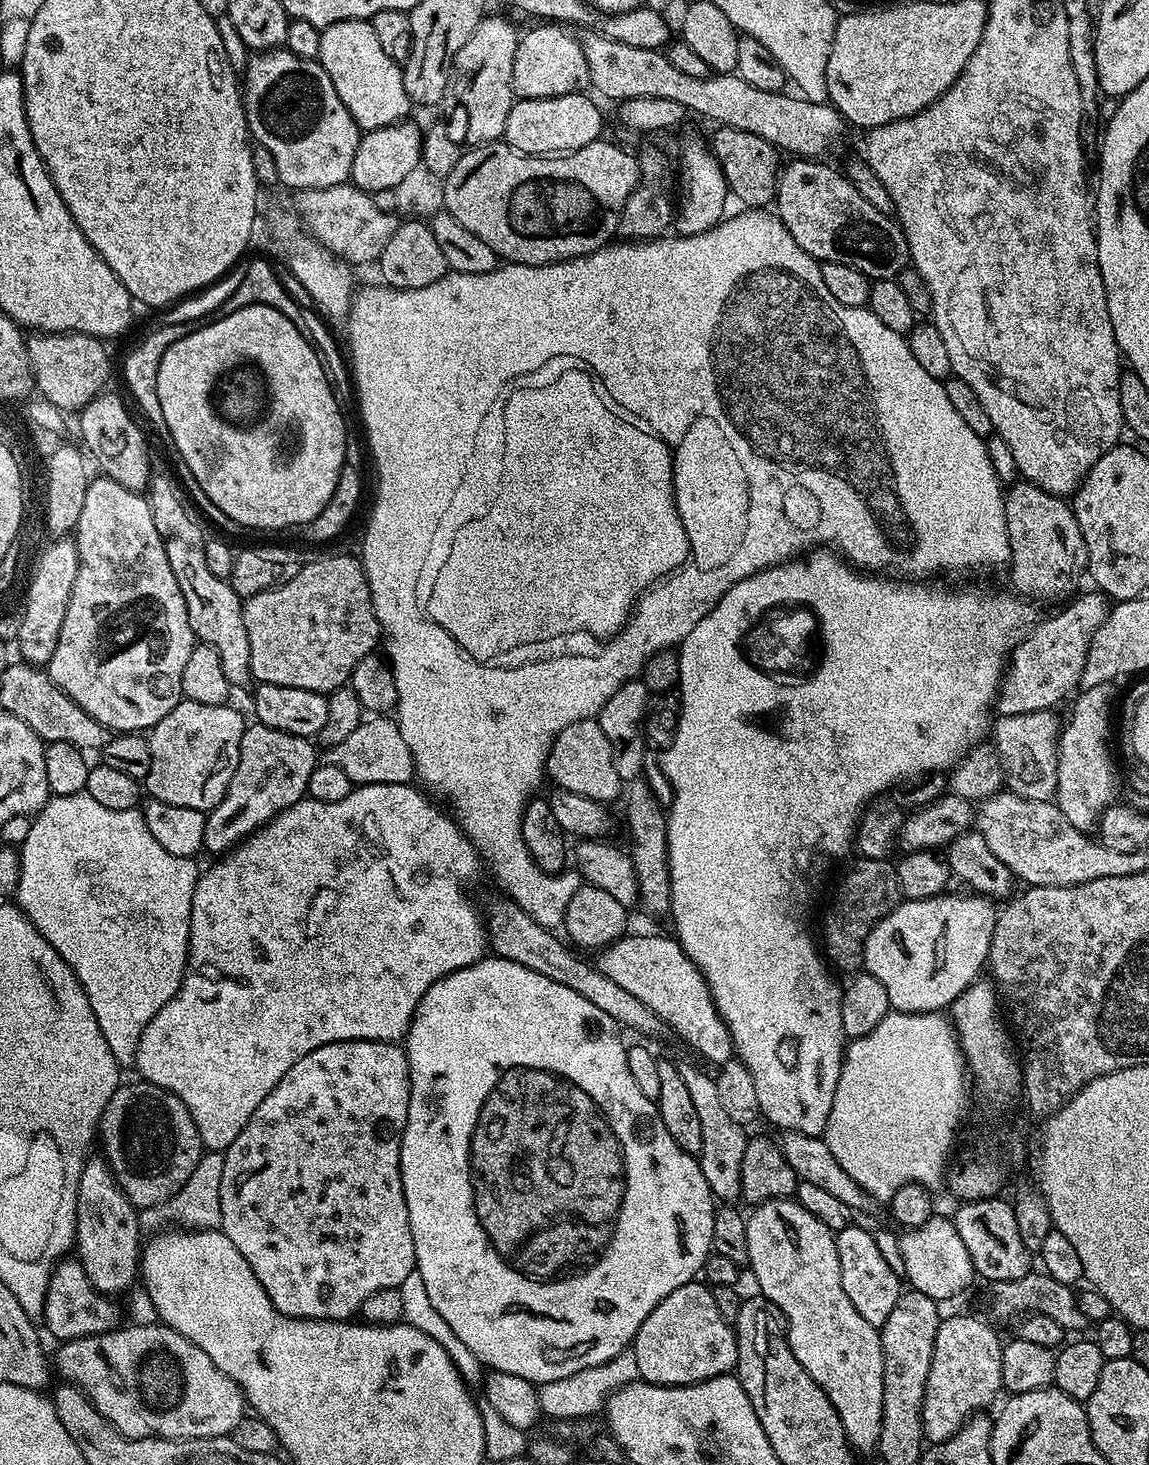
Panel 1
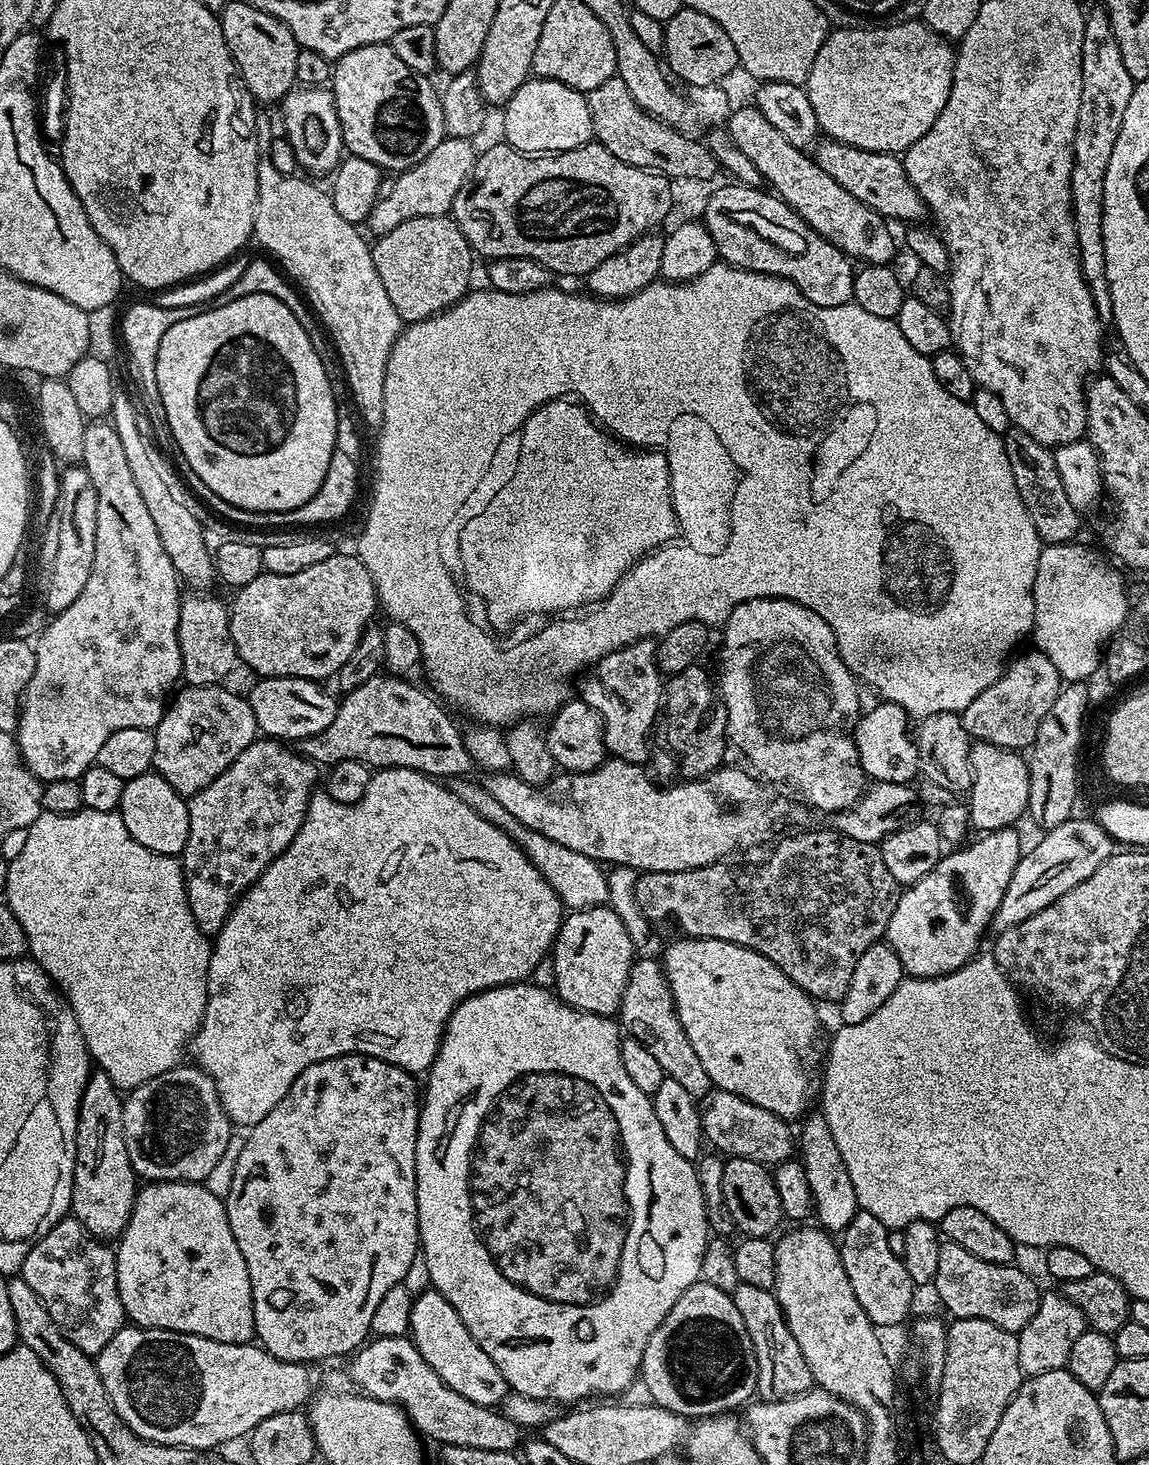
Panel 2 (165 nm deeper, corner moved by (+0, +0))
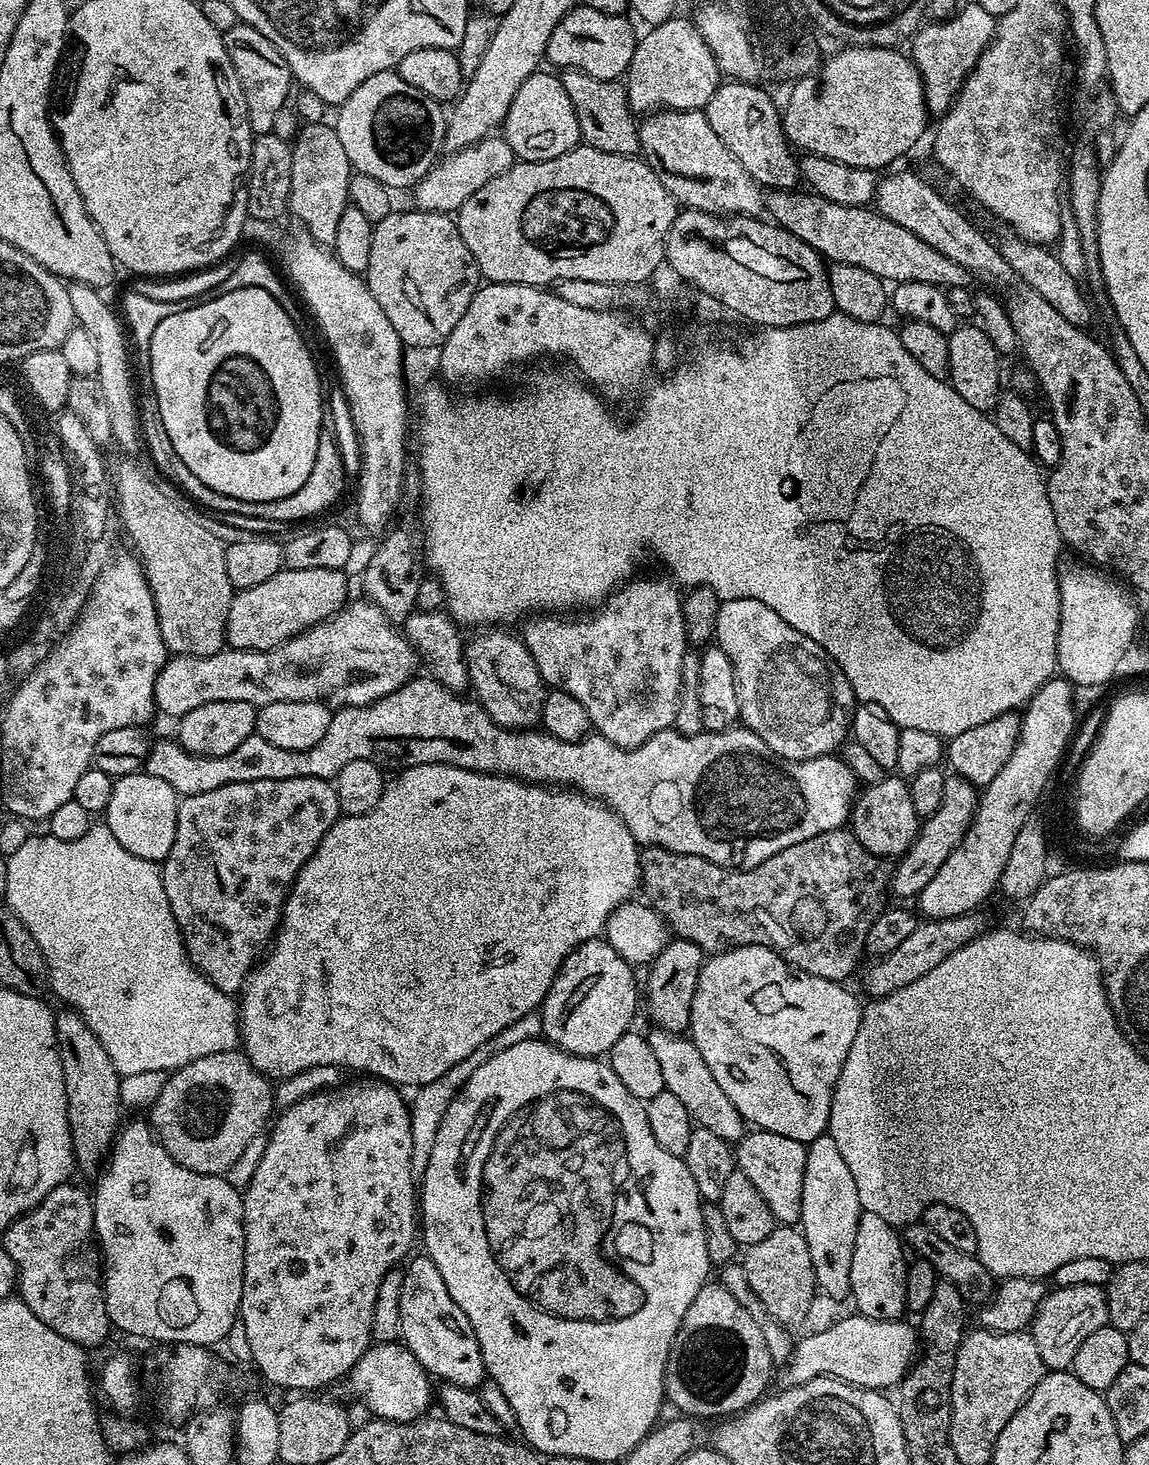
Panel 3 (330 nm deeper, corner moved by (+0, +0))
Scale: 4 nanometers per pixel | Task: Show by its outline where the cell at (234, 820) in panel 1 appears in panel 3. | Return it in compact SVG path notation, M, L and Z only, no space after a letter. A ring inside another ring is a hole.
M282 778L262 782L234 782L226 786L218 786L218 790L206 790L206 794L194 794L180 800L174 846L170 846L170 854L162 862L166 899L170 901L170 910L174 910L174 918L178 922L180 933L184 935L184 945L193 966L211 984L218 986L218 990L236 994L243 988L244 980L256 967L261 957L267 953L270 941L275 937L276 929L280 927L280 921L284 915L284 899L288 897L288 890L296 881L296 875L314 854L326 830L330 830L330 826L334 826L334 822L340 819L341 815L335 787L322 778Z

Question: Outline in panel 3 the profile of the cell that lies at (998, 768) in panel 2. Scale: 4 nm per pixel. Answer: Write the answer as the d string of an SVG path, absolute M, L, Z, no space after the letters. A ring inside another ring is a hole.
M955 774L945 775L942 786L942 806L932 816L921 823L916 840L903 856L895 861L890 888L900 896L919 897L920 892L938 874L942 862L964 841L966 830L972 824L972 816L978 807L978 788L966 778Z

